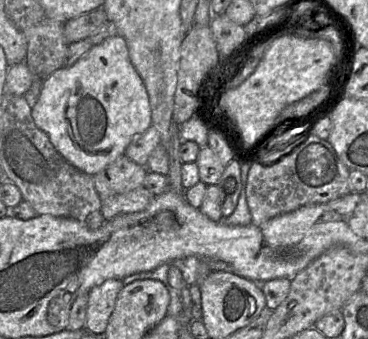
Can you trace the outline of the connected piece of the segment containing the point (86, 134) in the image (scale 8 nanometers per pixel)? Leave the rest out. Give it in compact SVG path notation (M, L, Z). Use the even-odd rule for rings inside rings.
M119 34L107 38L72 66L44 79L32 118L66 161L88 175L94 176L124 155L133 138L152 125L149 96L130 61L125 39Z

